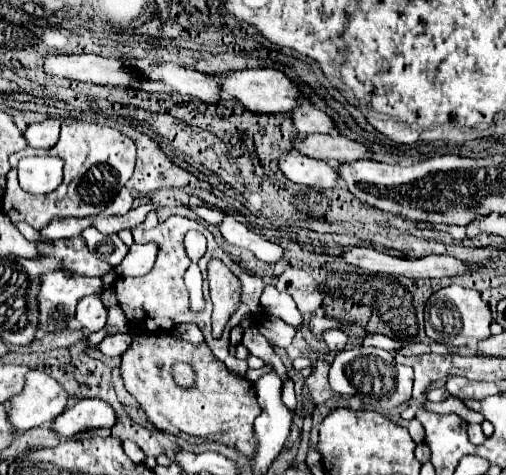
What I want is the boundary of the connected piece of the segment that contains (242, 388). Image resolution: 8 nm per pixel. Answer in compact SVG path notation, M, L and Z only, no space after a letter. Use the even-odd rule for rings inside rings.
M167 332L139 334L121 356L121 376L127 392L141 404L155 428L175 436L205 436L229 446L237 446L243 454L255 452L253 422L261 414L255 384L237 376L219 362L207 346L193 346ZM187 362L195 372L195 384L181 388L173 380L173 364ZM201 400L199 402L191 402Z

